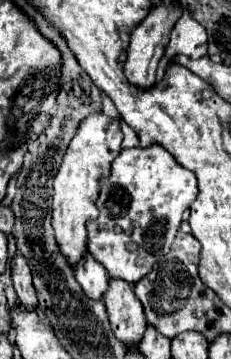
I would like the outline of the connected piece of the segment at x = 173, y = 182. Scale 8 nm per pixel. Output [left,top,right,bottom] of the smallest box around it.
[88,146,196,284]

